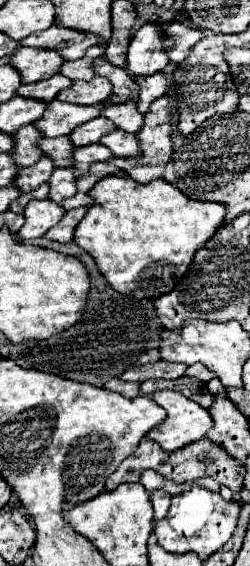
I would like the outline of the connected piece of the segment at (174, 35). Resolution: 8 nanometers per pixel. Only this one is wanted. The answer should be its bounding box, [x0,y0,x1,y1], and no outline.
[163,23,203,65]

